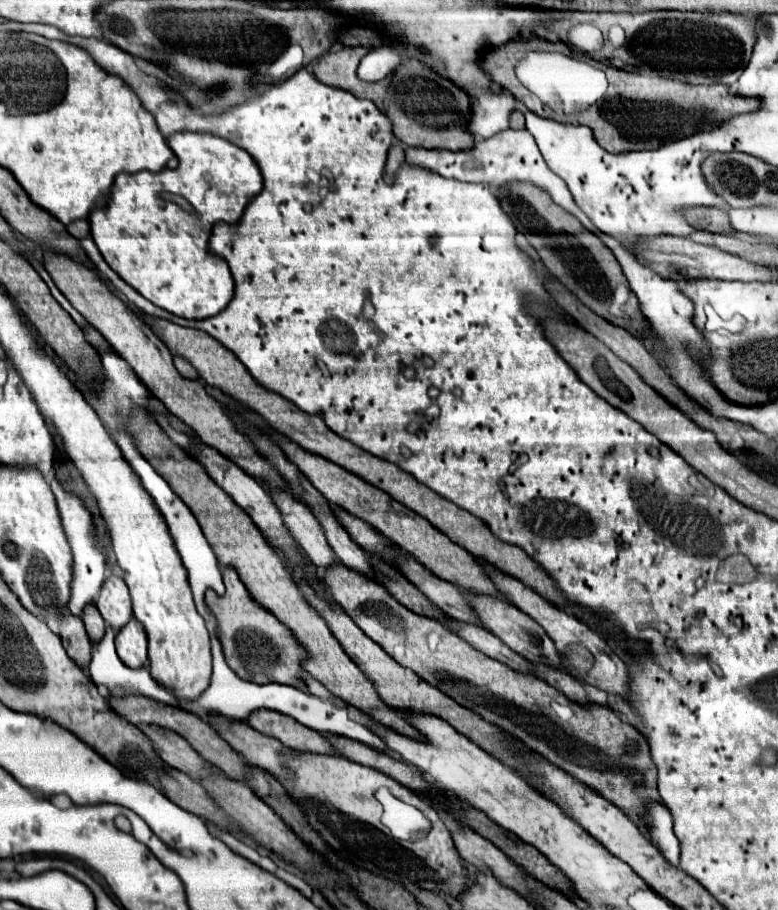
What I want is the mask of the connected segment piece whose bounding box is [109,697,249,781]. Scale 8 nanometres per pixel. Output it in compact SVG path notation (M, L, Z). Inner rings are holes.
M111 697L109 703L111 703L111 707L113 707L113 711L115 711L117 715L125 717L125 719L131 721L133 725L159 725L159 727L165 727L165 729L171 729L171 731L179 733L183 739L189 741L189 745L191 745L193 749L197 749L197 753L201 753L201 757L205 757L209 763L217 765L217 769L221 769L229 779L247 781L247 777L249 777L249 765L245 763L245 759L243 759L237 751L233 751L233 749L229 747L229 743L227 743L225 739L221 739L219 733L217 733L209 723L205 723L203 719L199 719L197 715L187 713L187 711L183 711L183 709L177 709L177 707L159 705L159 703L147 701L147 699L141 699L141 703L139 703L139 699L137 699L137 703L135 703L135 701L131 703L131 701L125 701L125 699L115 699L115 697Z

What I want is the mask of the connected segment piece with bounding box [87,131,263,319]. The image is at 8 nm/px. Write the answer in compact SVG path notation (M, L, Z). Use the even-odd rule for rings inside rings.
M181 131L173 133L167 139L167 143L179 159L179 165L175 169L163 169L159 173L139 171L133 175L119 173L113 181L115 185L111 187L105 205L93 207L87 219L91 225L91 237L97 249L101 251L103 259L127 285L131 285L153 305L177 317L205 319L223 311L233 299L233 277L229 273L227 263L221 257L215 257L207 251L211 229L219 221L237 223L249 199L253 199L253 195L257 195L263 189L263 177L249 153L217 135ZM163 191L187 199L195 213L187 213L173 201L163 201L159 197Z

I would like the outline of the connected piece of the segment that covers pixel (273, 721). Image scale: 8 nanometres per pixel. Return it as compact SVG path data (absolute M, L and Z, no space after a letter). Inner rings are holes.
M261 709L257 713L253 713L253 717L247 719L247 723L269 735L279 739L283 745L291 747L293 751L307 751L307 753L319 753L319 755L339 755L339 751L327 741L325 735L307 729L305 725L297 723L295 719L281 715L277 711L269 711L269 709Z

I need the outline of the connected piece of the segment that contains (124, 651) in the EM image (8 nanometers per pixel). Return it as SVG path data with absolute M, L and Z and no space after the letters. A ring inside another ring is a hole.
M131 619L121 631L117 631L115 645L119 659L131 669L139 669L147 663L147 637L143 633L143 627L135 619Z

